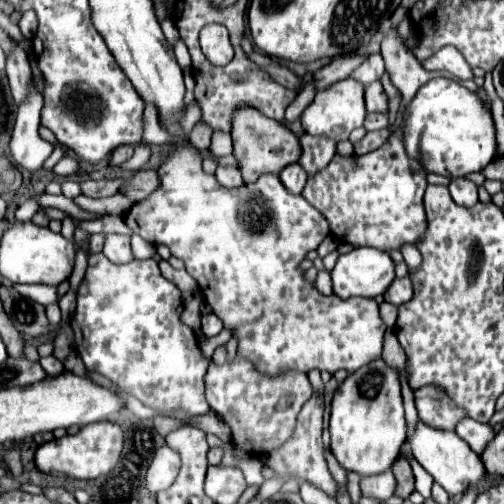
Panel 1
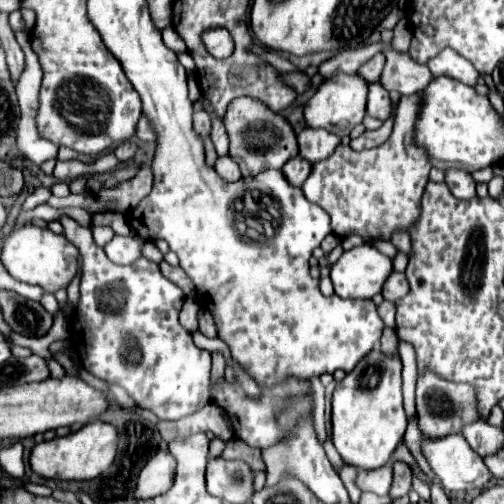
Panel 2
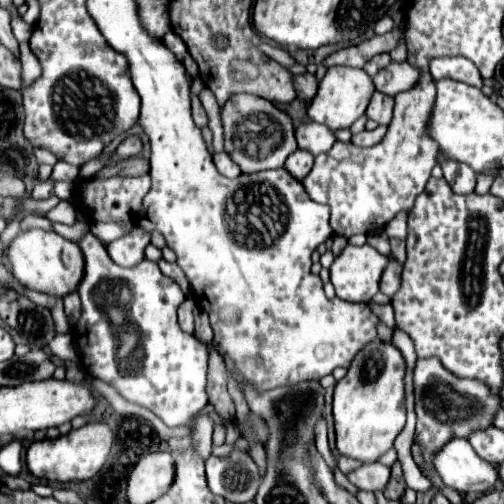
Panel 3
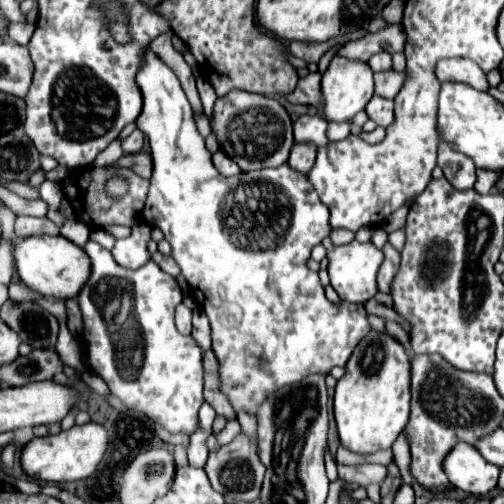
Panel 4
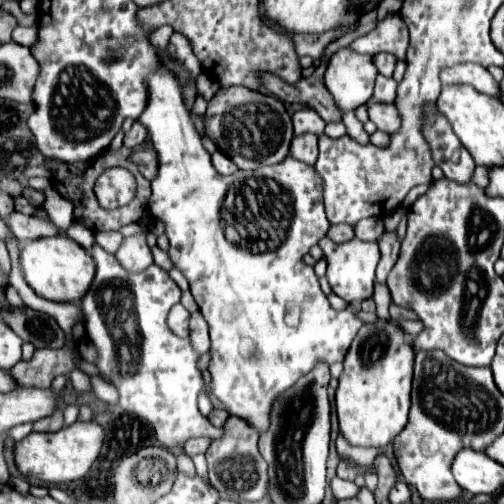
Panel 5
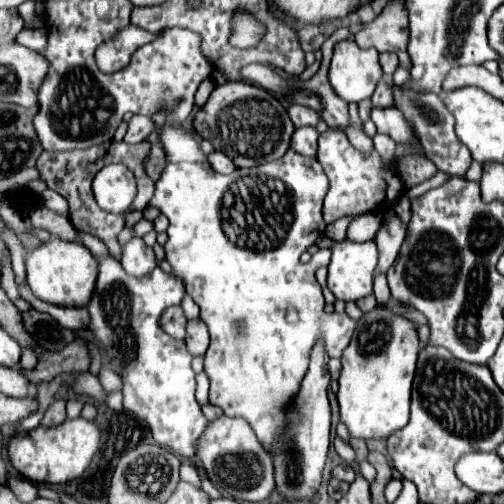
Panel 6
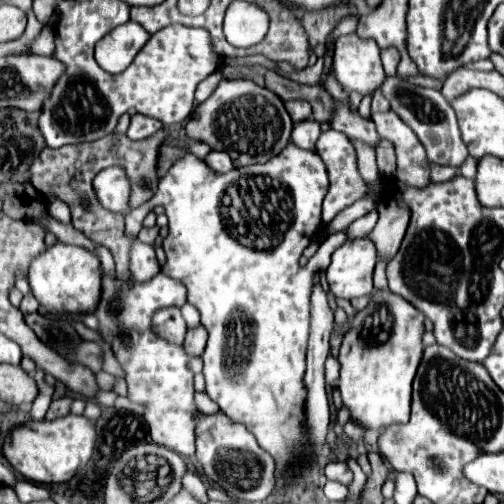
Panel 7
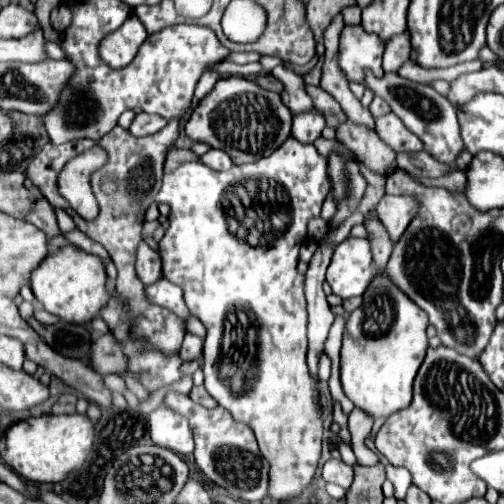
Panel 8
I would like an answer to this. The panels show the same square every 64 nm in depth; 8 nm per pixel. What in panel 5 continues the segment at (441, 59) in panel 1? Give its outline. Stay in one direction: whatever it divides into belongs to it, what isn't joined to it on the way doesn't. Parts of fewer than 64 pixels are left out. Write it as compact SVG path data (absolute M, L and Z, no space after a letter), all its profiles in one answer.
M474 62L442 68L440 80L442 80L442 84L470 84L476 90L480 90L482 94L500 96L498 82L494 82L494 78L488 74L488 70L484 66L474 64Z

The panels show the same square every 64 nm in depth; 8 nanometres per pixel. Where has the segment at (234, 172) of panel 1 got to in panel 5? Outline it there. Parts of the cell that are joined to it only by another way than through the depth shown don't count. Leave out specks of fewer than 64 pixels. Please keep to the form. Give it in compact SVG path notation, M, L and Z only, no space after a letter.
M214 152L212 154L212 164L214 164L214 168L222 174L222 176L228 176L228 174L234 174L238 168L236 168L236 164L232 164L232 160L228 160L222 152Z

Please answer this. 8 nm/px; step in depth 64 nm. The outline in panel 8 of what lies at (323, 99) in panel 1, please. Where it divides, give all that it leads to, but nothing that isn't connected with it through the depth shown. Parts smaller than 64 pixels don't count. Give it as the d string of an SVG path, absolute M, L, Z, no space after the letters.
M346 26L340 34L338 66L348 82L364 86L366 70L370 70L376 78L384 74L382 52L384 42L376 34L366 34L360 26Z

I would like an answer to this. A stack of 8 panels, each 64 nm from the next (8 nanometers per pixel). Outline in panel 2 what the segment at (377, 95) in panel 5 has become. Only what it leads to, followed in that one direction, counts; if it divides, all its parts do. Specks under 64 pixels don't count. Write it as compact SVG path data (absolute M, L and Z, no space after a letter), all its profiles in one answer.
M386 46L382 54L386 56L386 66L380 76L380 84L386 90L398 90L402 96L412 96L430 84L432 72L414 62L408 52L398 52L392 46Z

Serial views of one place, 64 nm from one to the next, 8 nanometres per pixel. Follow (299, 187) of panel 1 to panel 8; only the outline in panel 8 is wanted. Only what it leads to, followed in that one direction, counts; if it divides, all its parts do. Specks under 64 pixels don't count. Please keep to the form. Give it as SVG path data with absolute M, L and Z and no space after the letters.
M310 110L306 114L298 114L294 116L292 122L292 136L296 140L300 140L302 144L314 144L316 138L320 138L324 128L324 118L318 110Z

